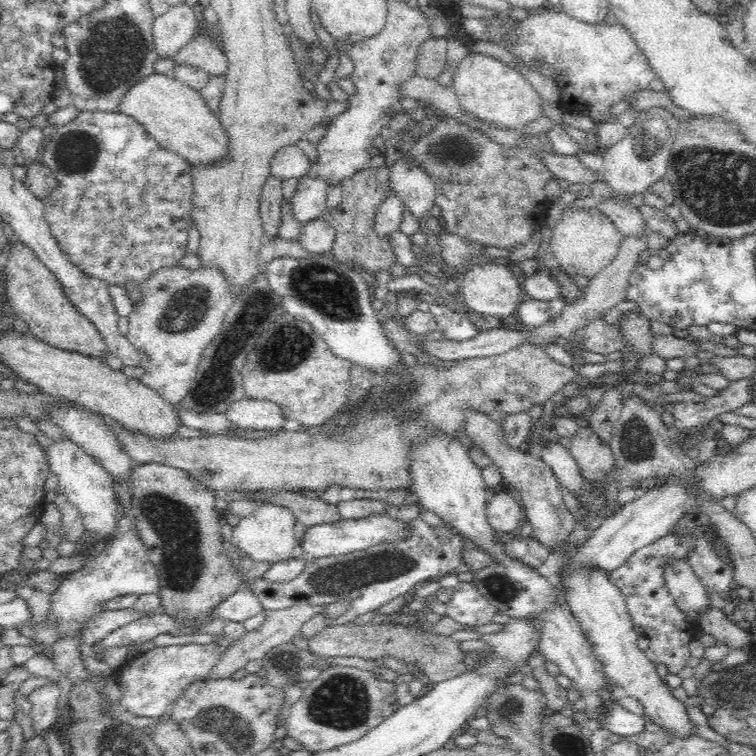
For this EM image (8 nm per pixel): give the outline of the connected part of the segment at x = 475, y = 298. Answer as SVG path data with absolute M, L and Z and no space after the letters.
M474 264L460 280L460 296L467 310L474 311L482 316L506 318L518 312L521 301L524 300L518 270L513 264Z

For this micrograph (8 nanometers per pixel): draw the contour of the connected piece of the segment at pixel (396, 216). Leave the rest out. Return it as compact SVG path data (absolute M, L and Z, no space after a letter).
M390 191L387 199L376 210L372 229L381 236L389 236L394 232L400 231L400 224L404 218L404 212L407 208L394 191Z

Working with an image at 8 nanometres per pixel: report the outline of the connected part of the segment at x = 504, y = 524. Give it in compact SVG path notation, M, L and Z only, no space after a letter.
M503 489L488 497L485 513L492 530L501 537L517 533L524 518L521 503L510 497Z

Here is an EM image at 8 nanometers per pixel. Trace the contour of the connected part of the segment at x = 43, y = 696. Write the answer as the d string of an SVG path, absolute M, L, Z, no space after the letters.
M56 681L33 690L27 699L31 702L32 728L35 737L43 737L42 732L53 728L57 722L56 704L60 696L60 686Z

